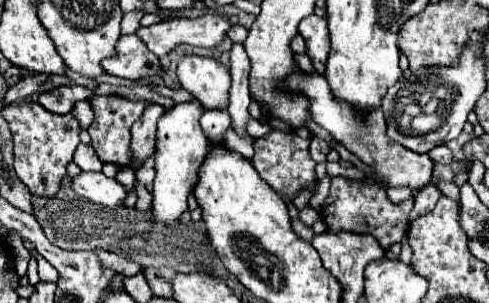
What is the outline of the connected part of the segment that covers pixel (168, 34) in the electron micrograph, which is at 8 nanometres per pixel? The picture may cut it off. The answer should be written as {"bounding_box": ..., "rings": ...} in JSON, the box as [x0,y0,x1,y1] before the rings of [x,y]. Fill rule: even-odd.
{"bounding_box":[138,16,232,56],"rings":[[[196,16],[196,18],[174,18],[148,28],[140,28],[138,38],[152,50],[156,56],[164,56],[180,44],[214,48],[222,42],[224,34],[232,24],[222,16]]]}

